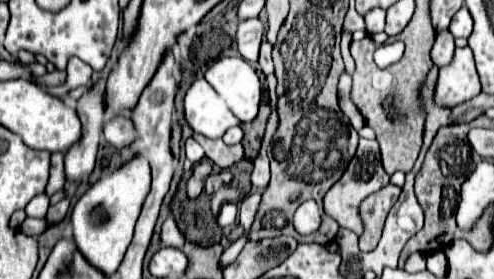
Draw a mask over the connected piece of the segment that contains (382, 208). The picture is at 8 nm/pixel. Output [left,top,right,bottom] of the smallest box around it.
[360,186,398,252]

